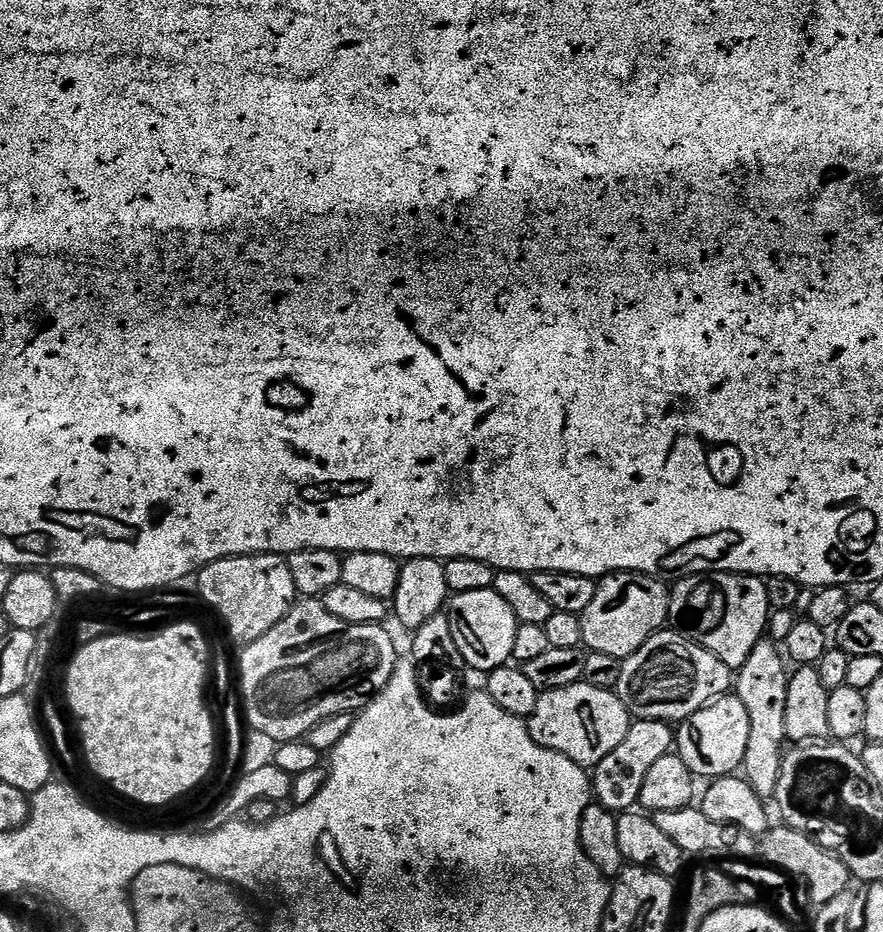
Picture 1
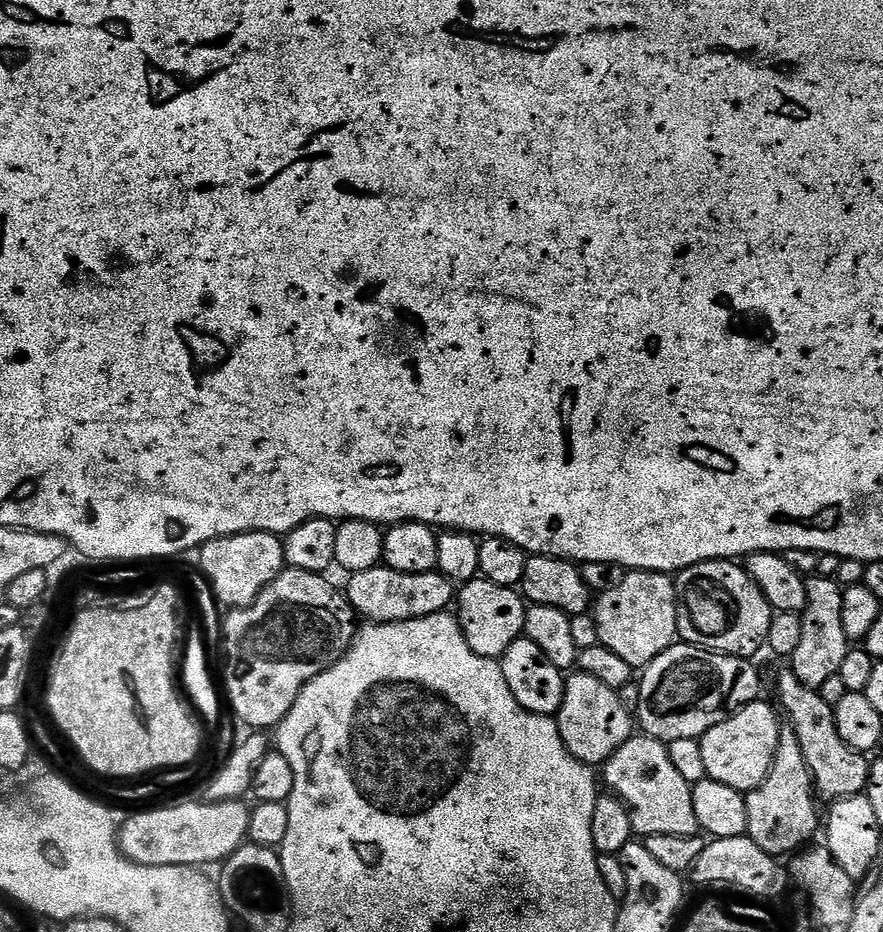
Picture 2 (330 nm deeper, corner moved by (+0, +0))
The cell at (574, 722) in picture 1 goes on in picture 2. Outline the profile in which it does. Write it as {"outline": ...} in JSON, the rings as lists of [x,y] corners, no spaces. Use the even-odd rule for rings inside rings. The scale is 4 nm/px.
{"outline":[[[582,671],[572,675],[564,682],[562,706],[554,717],[556,725],[562,734],[562,742],[566,742],[574,758],[589,766],[603,766],[626,741],[632,739],[633,713],[628,712],[626,706],[622,706],[617,689],[602,686],[598,678],[590,678],[590,674]]]}

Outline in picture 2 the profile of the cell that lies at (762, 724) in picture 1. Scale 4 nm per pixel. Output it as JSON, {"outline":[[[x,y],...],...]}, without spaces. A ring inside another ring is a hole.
{"outline":[[[781,723],[778,750],[774,754],[770,774],[766,774],[762,786],[746,796],[746,835],[771,856],[784,858],[784,855],[796,854],[809,843],[807,840],[819,828],[821,831],[822,812],[820,816],[819,806],[806,758],[802,758],[802,746],[798,746],[791,724]]]}

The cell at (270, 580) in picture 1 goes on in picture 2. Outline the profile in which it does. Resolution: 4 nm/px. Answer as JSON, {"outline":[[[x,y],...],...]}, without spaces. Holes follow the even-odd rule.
{"outline":[[[241,532],[239,536],[223,536],[204,547],[204,564],[216,583],[217,591],[231,604],[243,604],[255,596],[263,584],[274,582],[284,571],[284,542],[275,532]]]}

